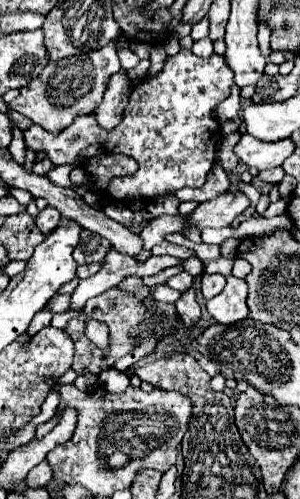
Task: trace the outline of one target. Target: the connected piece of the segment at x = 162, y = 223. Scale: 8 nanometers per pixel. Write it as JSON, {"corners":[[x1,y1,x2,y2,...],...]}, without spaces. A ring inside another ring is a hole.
{"corners":[[157,216,153,218,153,222,143,230,141,234,141,242,145,244,145,248,135,256,137,262,145,262,151,256,151,248,159,242,163,242,163,238,171,232,181,232,183,230,183,216]]}

